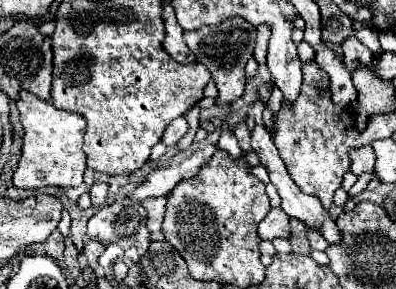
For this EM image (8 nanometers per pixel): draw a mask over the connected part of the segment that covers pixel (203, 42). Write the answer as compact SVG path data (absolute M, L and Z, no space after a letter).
M230 17L220 23L220 31L212 31L208 27L202 27L198 31L184 31L184 41L192 49L192 53L198 57L202 65L208 67L212 73L212 79L220 91L220 101L236 101L246 85L244 67L246 61L252 57L254 43L256 43L256 27L244 21L242 17Z

